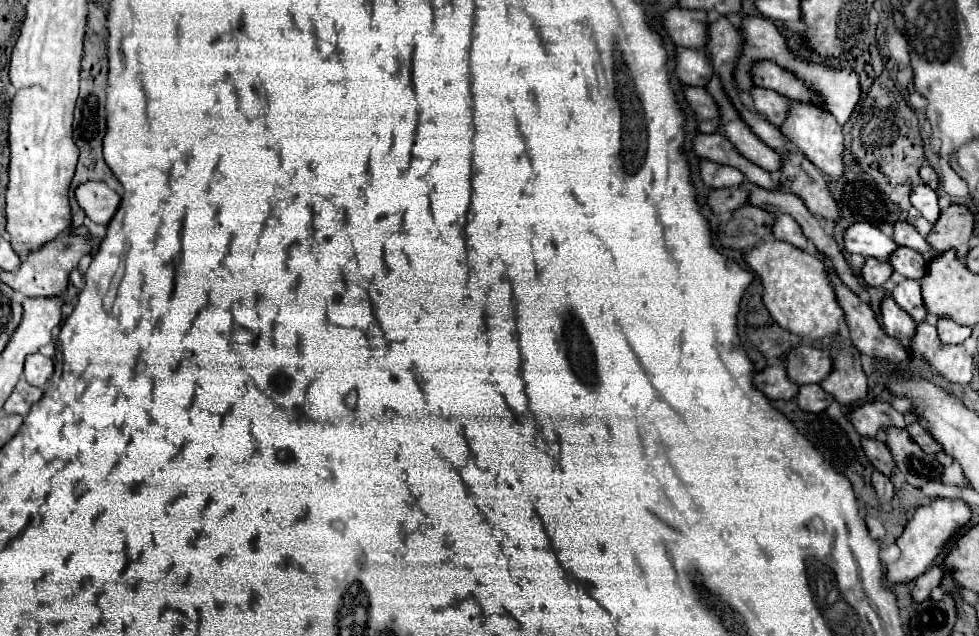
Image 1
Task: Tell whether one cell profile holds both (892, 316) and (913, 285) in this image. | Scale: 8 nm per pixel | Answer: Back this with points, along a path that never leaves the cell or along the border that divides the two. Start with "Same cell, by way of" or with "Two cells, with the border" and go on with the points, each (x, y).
Two cells, with the border (891, 295), (893, 300), (918, 325)

